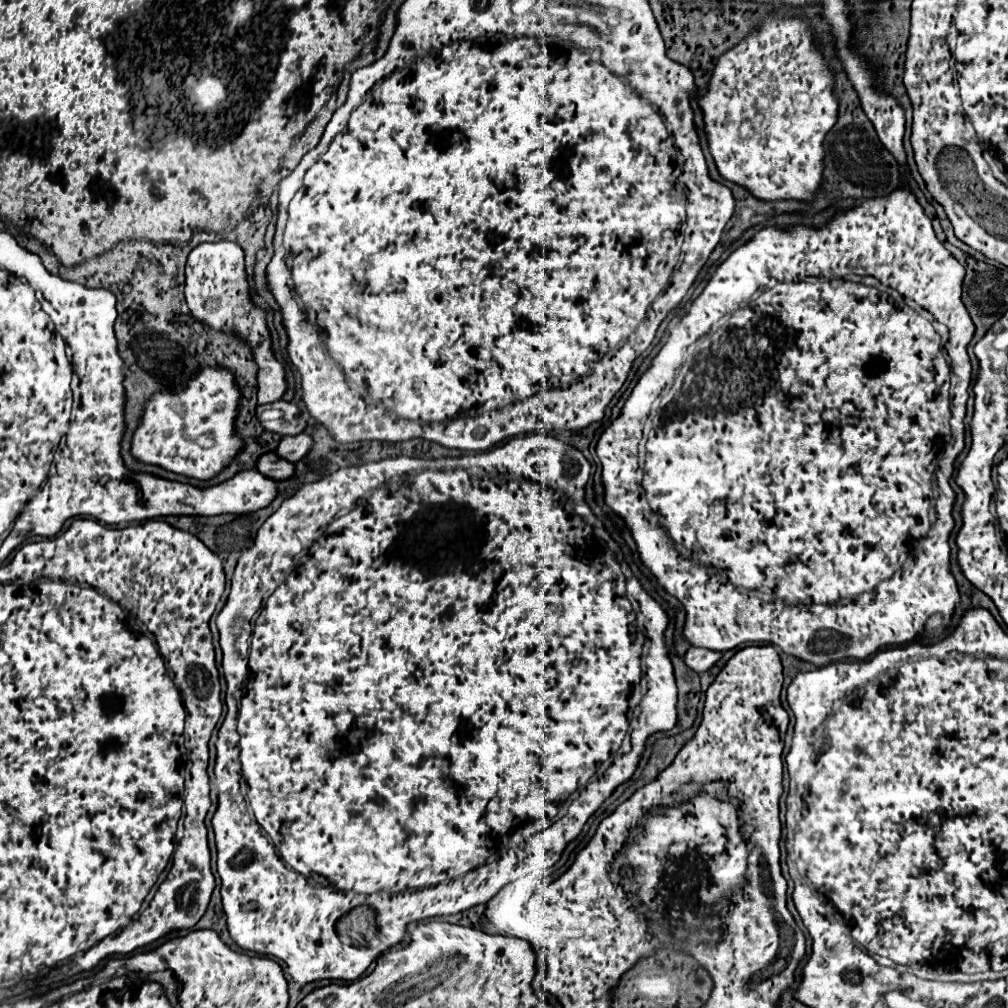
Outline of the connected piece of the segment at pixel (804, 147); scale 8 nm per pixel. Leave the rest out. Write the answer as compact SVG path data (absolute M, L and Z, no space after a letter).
M768 16L758 32L722 54L714 68L708 94L698 98L698 104L704 112L710 154L726 180L748 188L762 200L812 198L822 178L822 142L836 122L838 102L832 94L832 74L800 16Z

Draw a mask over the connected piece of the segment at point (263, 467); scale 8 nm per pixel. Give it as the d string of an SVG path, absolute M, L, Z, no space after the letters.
M268 452L268 454L260 456L260 460L256 462L256 470L260 470L262 476L268 476L272 480L286 480L288 476L292 476L294 464L286 462L284 458L276 456L274 452Z

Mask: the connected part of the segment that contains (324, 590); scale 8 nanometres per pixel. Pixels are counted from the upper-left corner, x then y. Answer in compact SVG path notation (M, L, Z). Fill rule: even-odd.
M530 434L530 436L516 436L516 438L512 438L512 440L510 440L510 442L506 442L506 444L504 444L504 446L498 446L498 448L492 448L492 450L488 450L488 452L478 452L478 454L472 454L472 466L478 466L478 468L472 468L472 466L470 466L470 456L460 456L460 458L446 458L446 466L448 466L448 468L464 468L464 470L420 470L420 472L412 472L412 470L418 470L418 468L426 468L426 466L424 466L424 460L416 460L416 458L406 458L406 456L398 456L398 458L388 458L388 460L380 460L380 462L368 462L368 464L360 464L360 466L350 466L350 468L340 468L340 470L338 470L338 472L334 472L334 474L332 474L332 476L326 476L326 478L324 478L324 480L318 480L318 482L312 482L312 484L306 484L306 486L302 486L302 488L300 488L300 490L298 490L298 492L296 492L296 494L294 494L294 496L290 496L290 498L286 498L286 500L284 500L284 502L282 502L282 506L280 506L280 508L278 508L278 510L276 510L276 512L274 512L274 514L272 514L272 516L270 516L270 518L268 518L268 520L266 520L266 522L264 522L264 524L262 524L262 528L260 528L260 530L258 530L258 536L256 536L256 540L254 540L254 546L252 546L252 548L250 548L250 550L244 550L244 552L242 552L242 556L240 556L240 560L238 560L238 564L236 564L236 570L234 570L234 576L232 576L232 588L230 588L230 596L228 596L228 600L226 600L226 604L224 604L224 608L222 608L222 612L220 612L220 613L219 613L219 614L218 614L218 618L216 618L216 620L215 620L215 623L216 623L216 626L218 626L218 632L219 632L219 643L220 643L220 648L222 648L222 654L223 654L223 656L222 656L222 668L223 668L223 672L224 672L224 678L226 678L226 697L225 697L225 704L226 704L226 706L227 706L227 713L226 713L226 716L225 716L225 718L224 718L224 722L222 722L222 726L220 726L220 730L218 730L218 740L216 740L216 761L215 761L215 767L214 767L214 774L216 774L216 788L218 788L218 808L216 808L216 814L214 814L214 818L212 818L212 826L214 826L214 834L216 834L216 848L218 848L218 874L220 874L220 880L222 880L222 906L224 906L224 914L226 914L226 926L228 926L228 932L230 932L230 938L232 938L232 940L234 940L234 942L236 942L236 944L238 944L238 946L240 946L240 948L242 948L242 950L250 950L250 952L254 952L254 954L262 954L262 956L274 956L274 958L280 958L280 960L282 960L282 962L284 962L284 964L286 964L286 966L288 966L288 972L290 972L290 976L292 976L292 978L294 978L294 980L296 980L296 982L298 982L298 984L308 984L308 982L316 982L316 980L348 980L348 982L352 982L352 980L356 980L356 978L360 978L360 976L362 976L362 974L364 974L364 972L366 972L366 970L368 970L368 968L370 968L370 964L372 964L372 962L376 962L376 958L378 958L378 956L380 956L380 954L382 954L382 952L384 952L384 950L388 950L388 948L390 948L390 946L394 946L394 944L398 944L398 942L400 942L400 940L402 940L402 938L404 938L404 930L406 930L406 926L408 926L408 924L410 924L410 922L418 922L418 920L426 920L426 918L432 918L432 916L442 916L442 914L458 914L458 912L462 912L462 910L468 910L468 908L472 908L472 906L474 906L474 904L484 904L484 902L488 902L488 900L490 900L490 898L492 898L492 896L496 896L496 894L498 894L498 890L500 890L500 888L502 888L502 886L504 886L504 884L508 884L508 882L512 882L512 880L514 880L514 878L518 878L518 874L522 874L522 872L532 872L532 864L530 864L530 862L532 862L532 852L530 852L530 850L532 850L532 848L530 848L530 846L542 846L542 868L544 868L544 870L546 870L546 868L550 868L550 866L552 866L552 864L556 864L556 860L558 860L558 858L560 858L560 854L562 854L562 850L564 850L564 848L566 848L566 844L568 844L568 842L570 842L570 840L574 840L574 838L576 838L576 836L578 836L578 834L580 834L580 830L582 830L582 826L584 826L584 824L586 824L586 820L588 820L588 816L590 816L590 814L594 814L594 812L596 812L596 810L598 810L598 806L600 806L600 804L602 804L602 802L604 802L604 800L606 800L606 798L608 798L608 796L610 796L610 794L612 794L612 790L614 790L614 788L616 788L616 786L620 786L620 784L622 784L622 782L626 782L626 780L628 780L628 778L630 778L630 776L632 776L632 774L634 774L634 770L636 770L636 764L638 764L638 760L640 760L640 754L642 754L642 750L644 750L644 742L646 742L646 738L648 738L648 736L650 736L650 734L652 734L652 732L658 732L658 730L670 730L670 728L674 728L674 724L676 724L676 720L678 720L678 714L676 714L676 682L674 682L674 672L672 672L672 664L670 664L670 660L668 660L668 656L666 656L666 648L664 648L664 640L662 640L662 634L660 634L660 632L662 632L662 630L664 630L664 628L666 628L666 624L668 624L668 616L666 616L666 612L664 612L664 610L662 610L662 608L660 608L660 606L658 606L658 602L654 602L654 599L653 599L653 598L652 598L652 597L651 597L651 596L650 596L650 595L649 595L649 594L648 594L648 593L647 593L647 592L646 592L646 591L645 591L645 590L644 590L644 588L643 588L643 587L642 587L642 585L641 585L641 584L640 584L640 581L639 581L639 579L638 579L638 578L637 578L637 582L638 582L638 599L637 599L637 600L636 600L636 602L632 602L632 600L630 600L630 602L628 602L628 600L612 600L612 592L614 592L614 578L622 578L622 576L624 576L624 574L625 574L625 575L626 575L626 577L627 577L627 580L626 580L626 581L627 581L627 582L630 582L630 580L631 580L631 579L633 579L633 578L631 578L631 577L630 577L630 576L629 576L629 575L630 575L630 573L631 573L631 572L630 572L630 568L622 568L622 570L620 570L620 566L618 566L618 562L616 562L616 560L614 560L614 556L612 556L612 550L610 550L610 547L613 547L613 550L618 550L618 549L619 549L619 547L618 547L618 545L617 545L617 544L616 544L616 543L615 543L615 542L614 542L614 540L613 540L613 539L612 539L612 538L610 538L610 536L608 536L608 534L606 534L606 532L604 532L604 530L602 530L602 526L603 526L603 525L602 525L602 523L601 523L601 520L600 520L600 519L599 519L599 518L598 518L598 517L597 517L597 516L596 516L596 515L595 515L595 514L594 514L594 513L593 513L593 512L592 512L592 511L591 511L591 510L590 510L590 508L589 508L589 506L586 506L586 504L584 504L584 486L586 486L586 482L588 482L588 476L590 476L590 462L588 462L588 460L586 460L586 458L584 458L584 456L582 456L582 452L578 452L578 450L576 450L576 448L572 448L572 446L570 446L570 444L564 444L564 442L560 442L560 440L556 440L556 438L554 438L554 436L550 436L550 434ZM488 472L498 472L498 474L500 474L500 476L506 476L506 478L512 478L512 480L500 480L500 476L488 476ZM244 680L246 680L246 686L244 686L244 694L242 694L242 698L240 698L240 708L238 708L238 694L240 694L240 690L242 690L242 684L244 684ZM638 686L640 686L640 688L642 688L642 700L640 700L640 698L638 698L638 706L636 706L636 696L634 696L634 694L636 694L636 692L638 692ZM630 718L632 718L632 720L634 720L634 724L632 724L632 730L630 730L630 742L632 742L632 750L630 750L630 752L628 752L628 754L622 754L622 756L616 756L616 758L614 758L614 762L612 762L612 764L610 764L610 766L608 766L608 770L606 770L606 772L604 772L604 774L602 774L602 776L598 776L598 778L596 778L596 780L590 780L590 778L592 778L592 776L594 776L594 774L596 774L596 770L598 770L598 764L600 764L600 762L606 762L606 760L608 760L608 758L610 758L610 754L614 754L614 752L616 752L616 750L618 750L618 748L620 748L620 744L622 744L622 738L624 738L624 734L626 734L626 732L628 732L628 724L630 724ZM236 774L240 774L240 776L244 776L244 780L246 780L246 788L248 788L248 792L246 792L246 796L248 796L248 802L250 802L250 808L252 808L252 812L254 812L254 818L256 818L256 820L252 820L252 816L250 816L250 814L248 814L248 808L246 808L246 800L244 800L244 796L242 796L242 792L240 792L240 784L236 784ZM578 788L580 788L580 792L578 792L578 798L574 798L574 800L572 800L572 802L570 802L570 806L568 806L568 812L566 812L566 814L564 814L564 816L562 816L562 818L560 818L560 820L556 820L556 822L554 822L554 818L556 818L556 814L558 814L558 810L560 810L560 804L562 804L562 802L564 802L564 800L566 800L566 798L568 798L568 796L570 796L570 794L572 794L572 792L574 792L574 790L578 790ZM362 904L368 904L368 906L370 906L370 908L374 908L374 912L376 912L376 924L378 924L378 930L380 930L380 944L378 944L378 946L346 946L346 944L342 944L342 942L340 942L340 940L338 940L338 936L336 936L336 930L334 930L334 924L336 924L336 920L338 920L338 918L340 918L340 916L344 916L344 914L346 914L346 912L350 912L350 910L352 910L352 908L356 908L356 906L362 906Z

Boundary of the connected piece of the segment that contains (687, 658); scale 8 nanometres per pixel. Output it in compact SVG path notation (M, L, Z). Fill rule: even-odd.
M690 648L686 654L684 654L684 664L688 668L692 668L694 672L706 672L722 654L720 652L714 652L714 650L706 650L706 648Z

